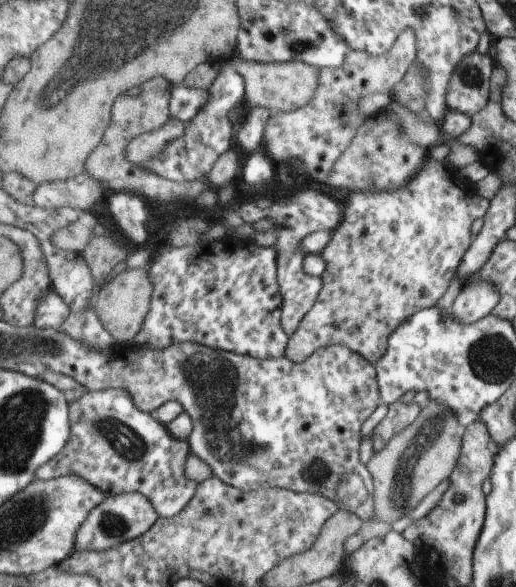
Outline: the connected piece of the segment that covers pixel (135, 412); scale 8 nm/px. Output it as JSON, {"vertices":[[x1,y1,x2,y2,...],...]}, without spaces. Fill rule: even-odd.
{"vertices":[[124,389,88,391,69,405,71,433,69,443,48,463,37,470,38,479,55,479,78,475,101,488,108,495,142,493,157,508,160,518,169,519,180,514,197,494,198,482,187,476,187,460,191,448,189,441,178,439,166,425,150,413,138,408,134,397]]}

